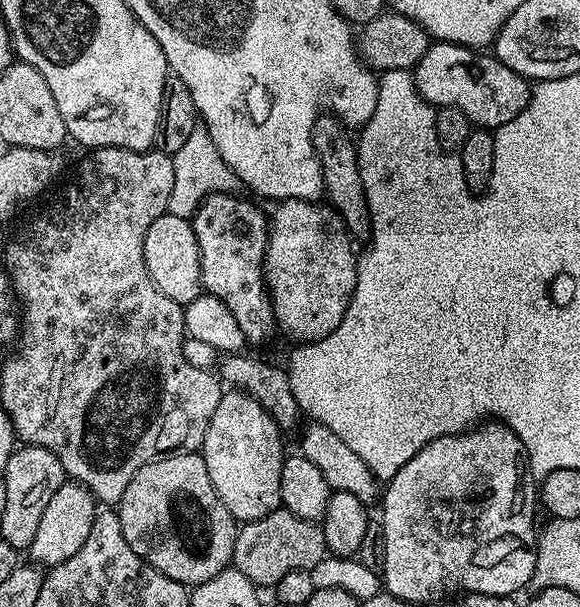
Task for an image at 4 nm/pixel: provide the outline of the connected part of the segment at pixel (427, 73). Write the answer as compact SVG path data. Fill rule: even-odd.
M434 41L424 51L424 59L413 67L416 91L438 109L456 107L468 115L471 126L491 131L512 123L530 102L531 82L512 67L504 67L498 58L486 51L453 45L451 41Z

